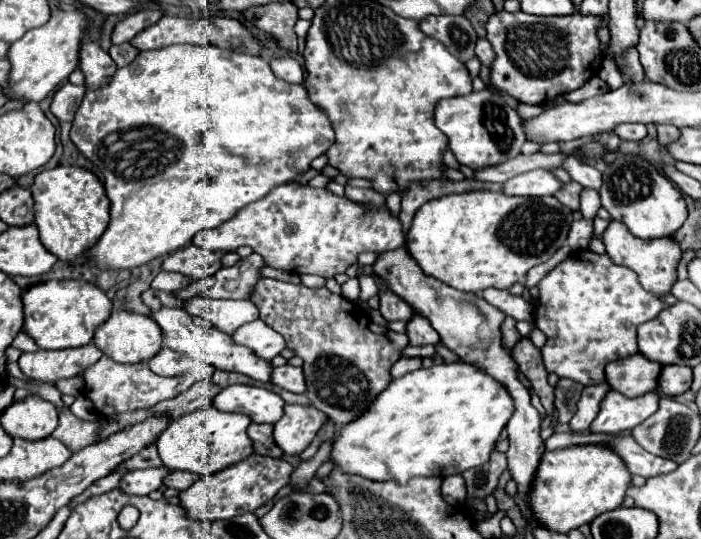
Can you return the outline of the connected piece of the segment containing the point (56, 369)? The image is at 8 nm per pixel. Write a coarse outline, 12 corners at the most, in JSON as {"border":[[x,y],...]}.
{"border":[[95,344],[23,352],[19,368],[41,382],[81,374],[101,358]]}

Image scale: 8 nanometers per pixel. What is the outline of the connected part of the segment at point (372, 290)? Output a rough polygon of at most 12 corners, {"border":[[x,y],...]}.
{"border":[[357,276],[360,298],[368,301],[378,293],[376,278]]}

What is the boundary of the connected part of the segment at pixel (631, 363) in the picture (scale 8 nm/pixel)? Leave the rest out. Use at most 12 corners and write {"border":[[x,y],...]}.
{"border":[[633,354],[605,368],[613,390],[635,398],[657,388],[661,364]]}

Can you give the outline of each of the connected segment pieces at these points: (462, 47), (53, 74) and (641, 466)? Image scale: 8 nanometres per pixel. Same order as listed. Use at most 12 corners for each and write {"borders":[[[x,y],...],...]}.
{"borders":[[[429,16],[421,30],[461,62],[475,56],[477,34],[459,16]],[[55,12],[17,40],[9,100],[41,102],[77,68],[87,16]],[[613,436],[605,446],[619,454],[631,474],[669,474],[673,460],[653,456],[629,436]]]}

